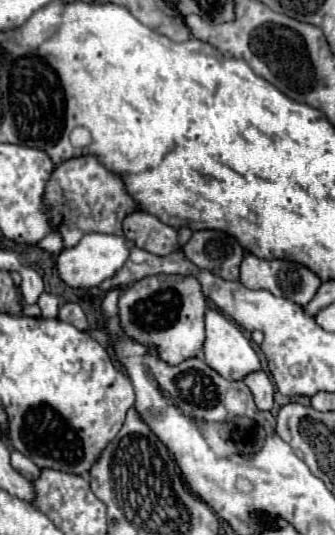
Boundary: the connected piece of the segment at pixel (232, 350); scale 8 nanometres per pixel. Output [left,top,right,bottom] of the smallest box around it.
[204,308,262,380]

